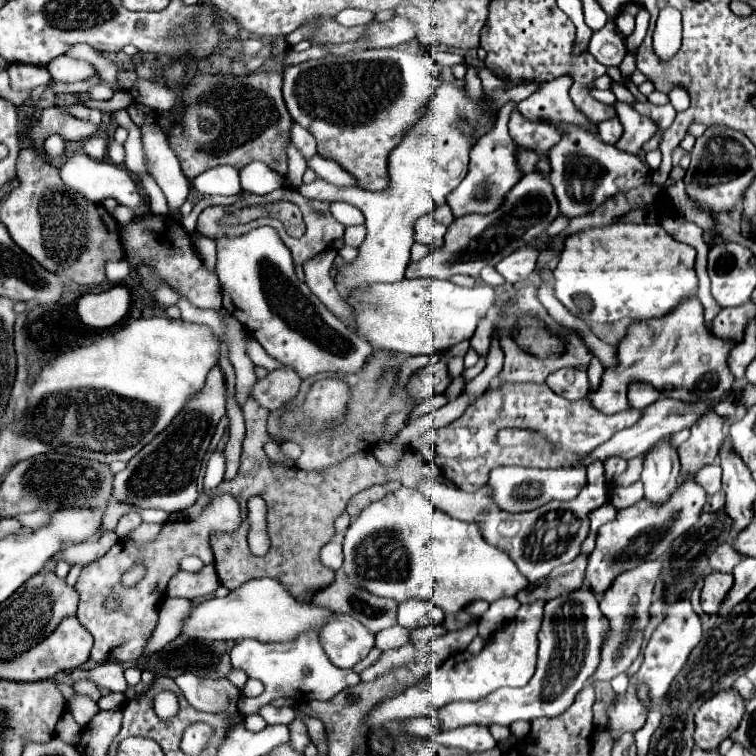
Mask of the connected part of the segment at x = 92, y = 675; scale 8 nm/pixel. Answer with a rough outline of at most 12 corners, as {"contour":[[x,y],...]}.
{"contour":[[120,663],[74,669],[72,681],[92,681],[104,691],[128,689]]}

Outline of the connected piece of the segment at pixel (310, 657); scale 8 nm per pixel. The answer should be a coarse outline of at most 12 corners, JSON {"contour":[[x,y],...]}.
{"contour":[[318,631],[290,643],[244,639],[232,667],[266,687],[242,715],[276,697],[328,701],[360,683],[332,665]]}

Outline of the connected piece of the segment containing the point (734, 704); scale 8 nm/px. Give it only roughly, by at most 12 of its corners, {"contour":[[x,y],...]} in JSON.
{"contour":[[720,691],[696,713],[694,743],[716,749],[744,715],[744,697]]}

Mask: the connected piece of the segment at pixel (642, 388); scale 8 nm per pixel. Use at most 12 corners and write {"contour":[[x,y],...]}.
{"contour":[[634,383],[628,391],[632,409],[644,409],[658,401],[660,393],[644,383]]}

